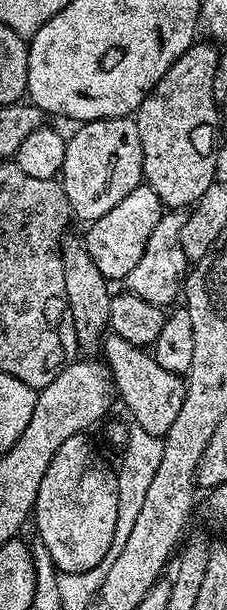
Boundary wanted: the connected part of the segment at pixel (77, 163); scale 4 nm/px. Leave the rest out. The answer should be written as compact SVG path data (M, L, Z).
M117 116L107 120L85 121L74 133L69 133L64 150L64 166L60 173L60 183L64 194L70 203L70 211L85 222L99 220L116 202L128 198L132 190L136 190L143 183L142 175L142 147L140 146L140 130L137 119L130 116Z

